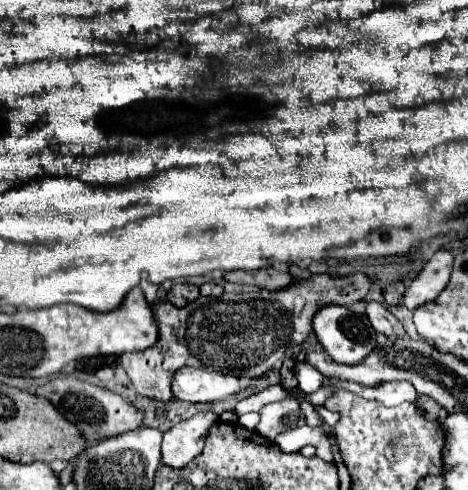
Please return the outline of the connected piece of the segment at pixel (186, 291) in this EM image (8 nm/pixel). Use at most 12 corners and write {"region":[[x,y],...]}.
{"region":[[174,283],[166,299],[184,307],[200,293],[192,283]]}

